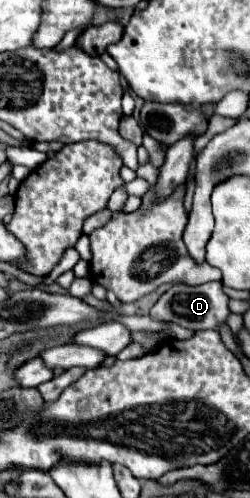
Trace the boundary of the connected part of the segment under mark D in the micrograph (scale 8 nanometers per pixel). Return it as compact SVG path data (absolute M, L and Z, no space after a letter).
M207 282L201 286L189 286L189 284L173 284L151 308L151 318L161 320L161 322L175 322L183 328L191 330L217 330L219 324L223 324L229 316L227 308L227 294L223 292L221 282Z

